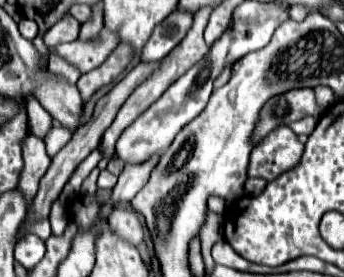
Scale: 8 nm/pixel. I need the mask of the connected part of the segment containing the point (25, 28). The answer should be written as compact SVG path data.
M23 18L23 20L19 22L19 32L21 32L21 36L23 36L23 38L27 38L27 40L33 40L33 38L37 36L37 24L35 24L33 20L27 20L27 18Z

